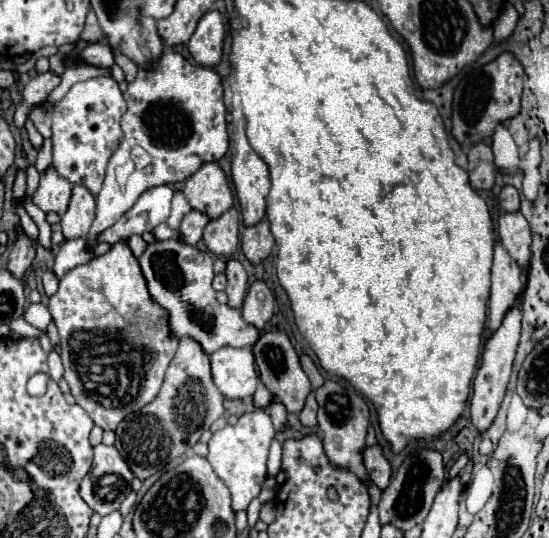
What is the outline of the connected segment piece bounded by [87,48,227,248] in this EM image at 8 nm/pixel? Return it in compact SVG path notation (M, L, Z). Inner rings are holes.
M167 48L155 64L155 70L139 70L135 82L129 84L123 96L127 102L127 112L121 120L123 142L107 166L107 176L97 196L97 216L87 234L87 248L97 246L99 234L113 226L135 204L143 190L161 184L183 182L203 164L217 162L227 152L223 88L221 78L213 68L191 64L175 50ZM135 147L149 152L151 164L143 170L143 182L127 182L123 190L117 184L116 168L130 159Z

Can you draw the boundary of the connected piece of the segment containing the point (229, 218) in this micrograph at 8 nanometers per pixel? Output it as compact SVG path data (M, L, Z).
M231 208L217 220L211 220L205 226L203 242L215 256L233 256L239 246L239 212Z

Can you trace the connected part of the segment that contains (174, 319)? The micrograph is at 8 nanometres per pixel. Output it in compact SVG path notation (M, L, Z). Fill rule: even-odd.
M171 238L171 240L165 240L165 242L147 244L145 252L137 260L139 260L139 266L141 266L143 278L147 280L147 290L151 294L151 298L161 308L165 308L169 312L171 336L175 336L175 338L191 338L191 340L199 342L199 346L203 348L205 354L213 354L215 350L219 350L223 346L243 348L243 346L253 346L255 344L255 340L259 338L259 330L255 326L247 324L239 310L217 302L215 290L211 288L211 282L213 282L213 258L211 258L209 252L199 250L195 246L181 244L179 240Z

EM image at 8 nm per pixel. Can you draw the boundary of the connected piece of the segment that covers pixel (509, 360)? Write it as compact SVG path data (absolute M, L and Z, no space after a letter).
M517 306L507 312L501 328L497 332L493 332L485 344L485 352L481 356L481 366L479 366L477 376L473 380L473 396L471 396L471 422L477 428L477 432L485 432L493 424L497 410L503 402L507 382L509 382L509 376L513 370L513 358L517 352L519 332L521 332L521 308Z

